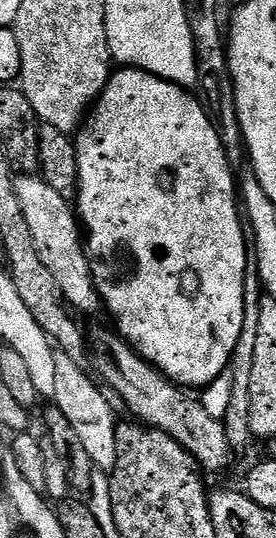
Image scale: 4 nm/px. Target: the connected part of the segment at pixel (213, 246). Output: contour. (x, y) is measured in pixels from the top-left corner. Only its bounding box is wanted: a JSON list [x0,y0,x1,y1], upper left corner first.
[76,67,248,390]

